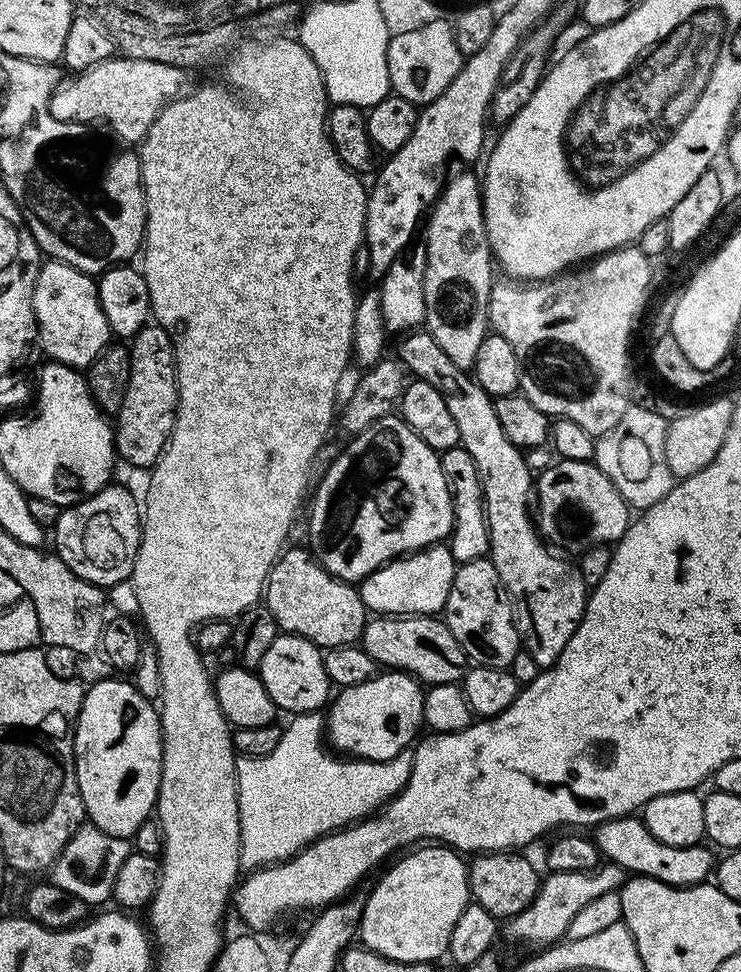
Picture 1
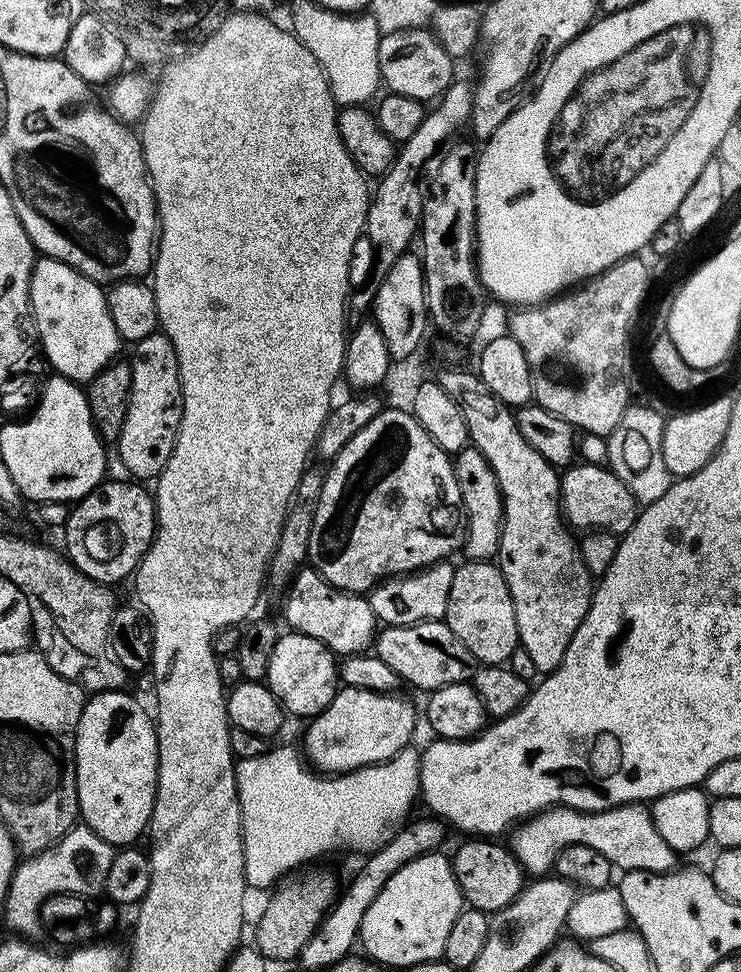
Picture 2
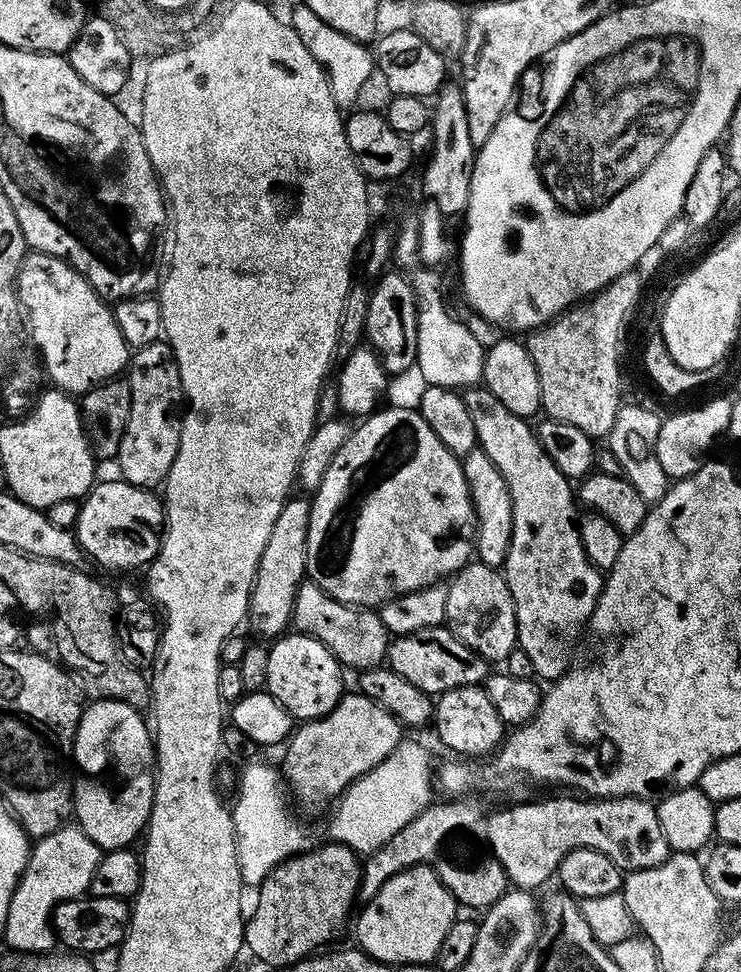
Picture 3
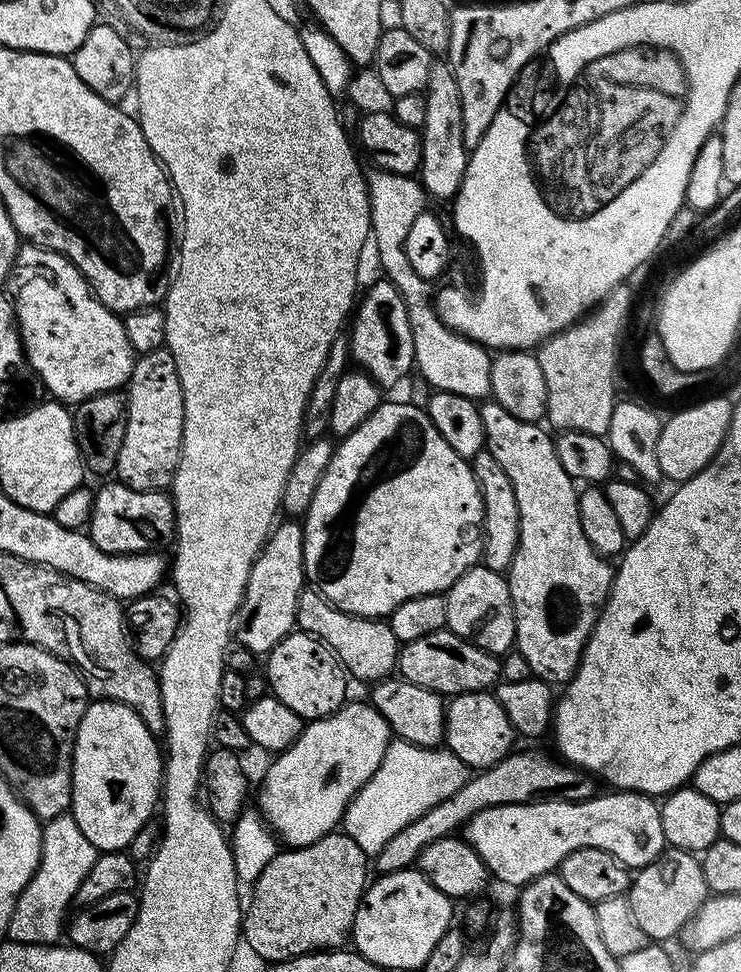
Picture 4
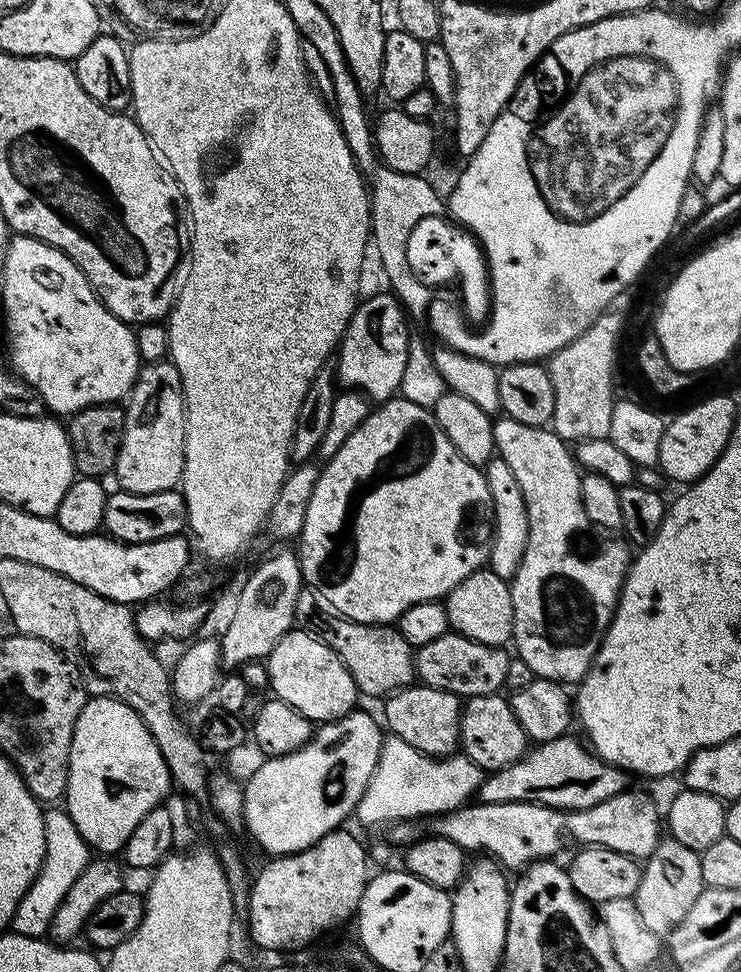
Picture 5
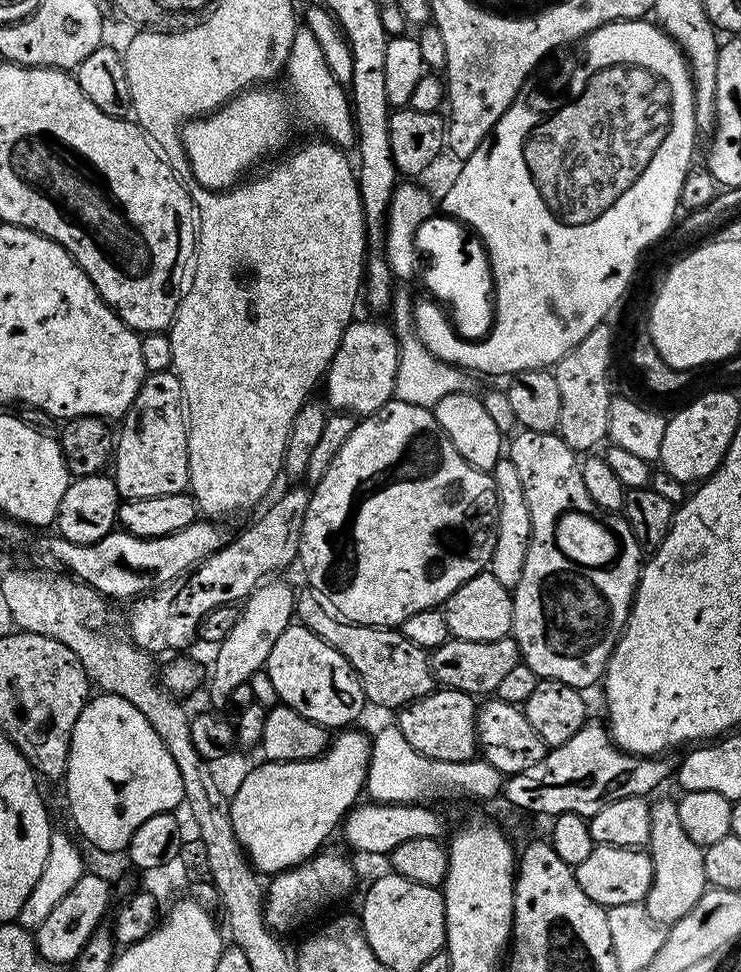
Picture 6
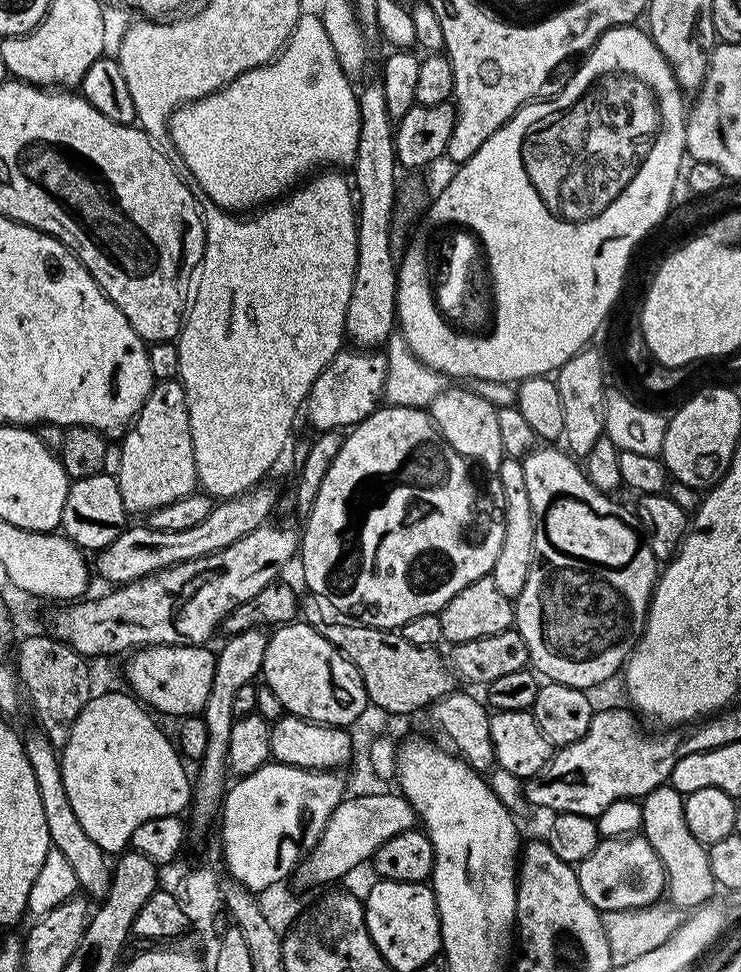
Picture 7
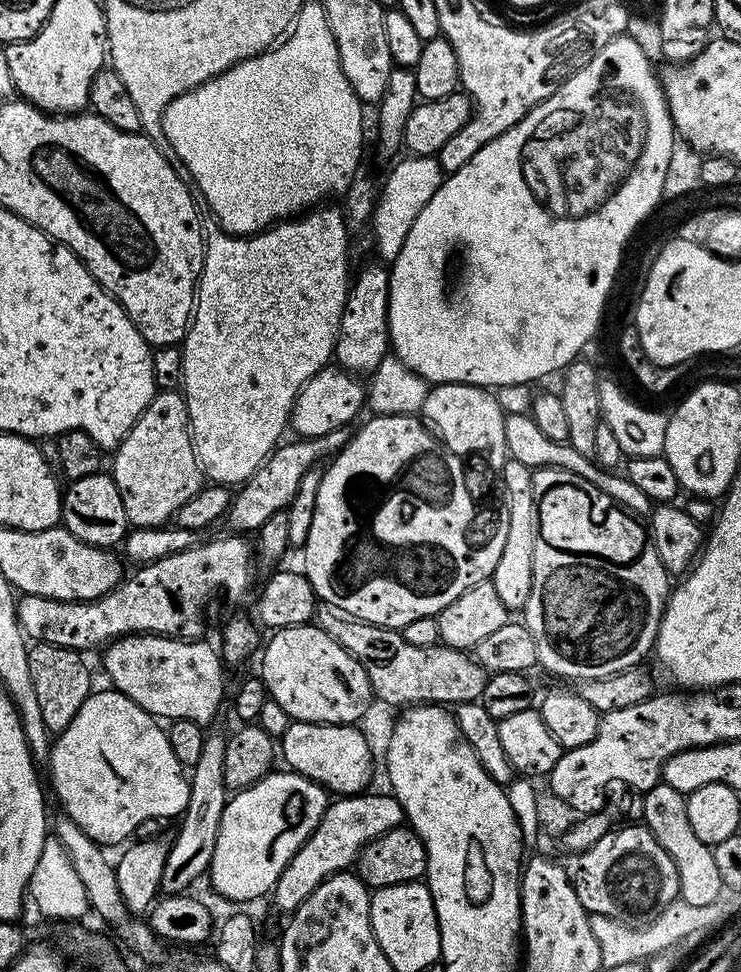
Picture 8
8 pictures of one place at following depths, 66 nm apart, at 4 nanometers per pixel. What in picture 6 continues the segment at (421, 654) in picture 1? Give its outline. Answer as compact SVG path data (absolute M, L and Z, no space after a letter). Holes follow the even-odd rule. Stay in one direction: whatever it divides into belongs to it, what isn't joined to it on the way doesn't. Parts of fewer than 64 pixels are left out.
M511 635L498 638L494 642L470 642L450 638L445 644L431 649L430 652L433 681L439 682L445 688L462 690L477 698L494 694L508 671L520 663L520 648Z

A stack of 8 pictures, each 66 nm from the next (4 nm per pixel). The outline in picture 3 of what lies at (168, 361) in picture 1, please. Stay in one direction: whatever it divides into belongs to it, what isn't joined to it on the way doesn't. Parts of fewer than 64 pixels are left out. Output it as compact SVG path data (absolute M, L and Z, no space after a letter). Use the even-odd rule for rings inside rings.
M163 339L135 349L128 361L126 379L130 382L132 405L130 422L126 422L126 434L122 434L119 475L128 484L152 490L163 485L170 474L170 466L174 466L180 445L182 420L178 408L176 412L176 404L183 405L185 398L174 350Z

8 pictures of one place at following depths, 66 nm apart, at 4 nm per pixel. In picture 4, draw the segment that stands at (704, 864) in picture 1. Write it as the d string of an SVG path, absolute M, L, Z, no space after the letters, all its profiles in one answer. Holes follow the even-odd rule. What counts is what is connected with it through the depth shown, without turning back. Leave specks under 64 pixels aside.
M608 790L605 796L597 794L588 800L535 800L532 804L490 806L468 820L462 829L462 836L470 846L474 846L489 873L495 879L497 876L502 883L509 884L513 890L523 888L534 878L545 876L548 872L556 872L566 854L574 854L574 850L606 850L606 854L614 854L614 858L618 858L625 868L639 870L654 862L666 848L660 804L642 792L623 790Z

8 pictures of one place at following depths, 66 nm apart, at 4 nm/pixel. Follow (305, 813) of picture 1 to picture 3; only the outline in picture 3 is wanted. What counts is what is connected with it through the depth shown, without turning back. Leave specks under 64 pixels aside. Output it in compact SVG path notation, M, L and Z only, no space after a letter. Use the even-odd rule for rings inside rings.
M401 739L400 745L378 766L360 776L343 796L335 801L336 809L328 820L329 841L345 844L357 854L378 850L397 830L402 830L410 818L433 803L434 764L432 756L416 740ZM252 764L240 776L240 793L236 796L236 805L231 805L232 821L236 831L236 857L240 863L240 879L245 885L258 886L276 866L292 856L296 856L309 847L308 832L296 821L294 813L288 809L289 797L281 773L268 764Z

